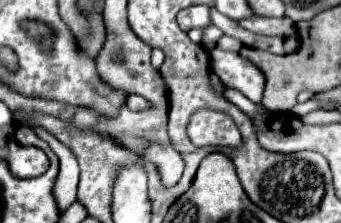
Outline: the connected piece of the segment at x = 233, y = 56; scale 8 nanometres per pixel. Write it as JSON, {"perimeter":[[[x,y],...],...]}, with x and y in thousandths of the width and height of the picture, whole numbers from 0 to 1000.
{"perimeter":[[[628,211],[616,229],[616,283],[622,283],[622,318],[645,345],[657,381],[698,399],[739,462],[768,453],[774,327],[733,265],[686,229],[657,229]]]}

